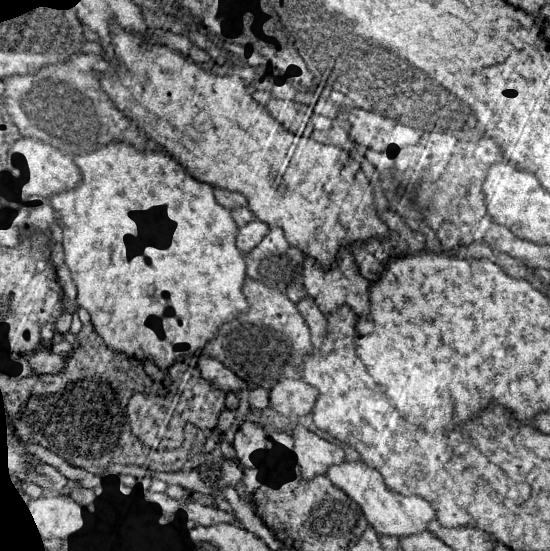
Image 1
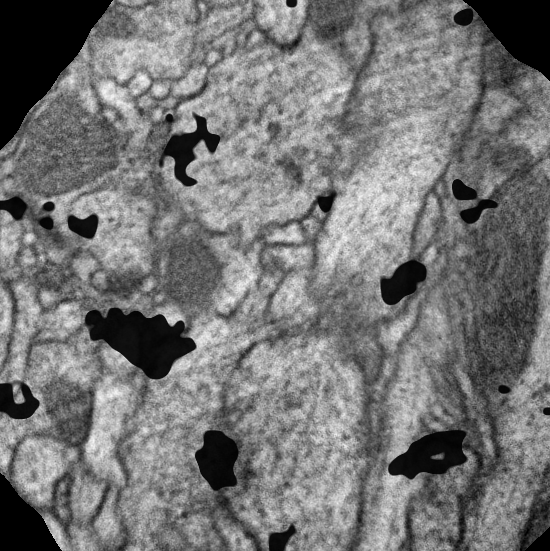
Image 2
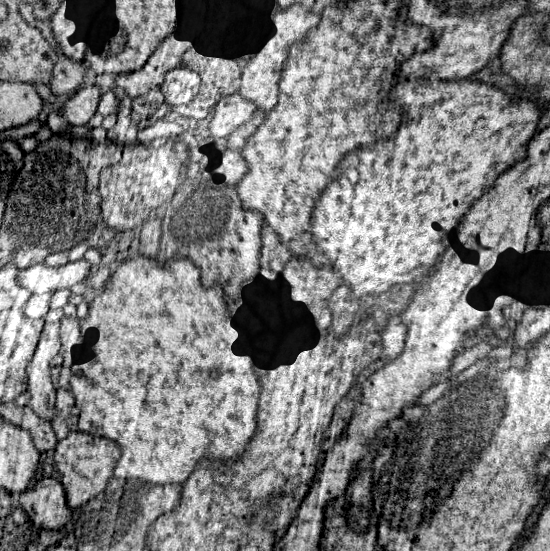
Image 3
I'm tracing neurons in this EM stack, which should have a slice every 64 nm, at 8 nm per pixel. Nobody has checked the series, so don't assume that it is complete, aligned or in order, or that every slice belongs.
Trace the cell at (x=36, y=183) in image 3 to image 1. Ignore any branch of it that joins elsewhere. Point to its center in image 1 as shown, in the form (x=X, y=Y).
(x=79, y=412)

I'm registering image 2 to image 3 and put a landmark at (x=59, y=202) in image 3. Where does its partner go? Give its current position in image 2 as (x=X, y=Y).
(x=64, y=154)

